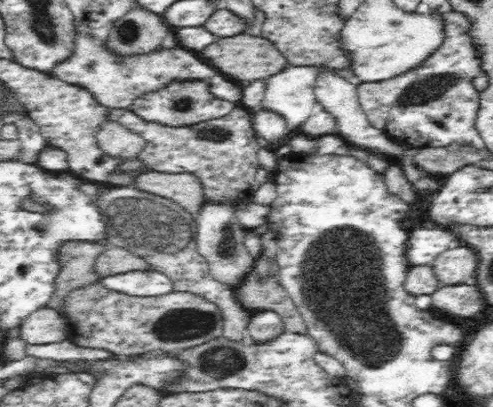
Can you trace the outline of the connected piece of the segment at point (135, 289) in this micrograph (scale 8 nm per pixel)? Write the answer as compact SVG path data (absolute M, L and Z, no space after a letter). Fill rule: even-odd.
M136 271L104 277L101 283L111 291L133 297L157 297L173 292L173 281L167 275L153 271Z

